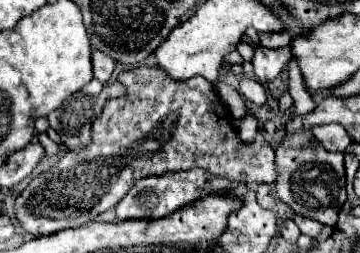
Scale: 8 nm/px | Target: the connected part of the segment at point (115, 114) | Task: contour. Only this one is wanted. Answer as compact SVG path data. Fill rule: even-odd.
M134 66L118 74L118 82L126 88L126 94L112 98L94 120L94 138L86 148L66 152L48 172L34 178L16 200L16 218L28 232L52 234L62 228L82 226L92 216L114 208L130 190L130 186L146 176L160 176L164 172L180 172L190 168L204 168L216 176L224 176L244 184L268 182L268 160L274 160L274 150L268 142L254 142L248 150L248 142L242 142L238 132L232 130L230 116L220 102L214 86L206 78L190 78L186 82L174 82L158 66Z

